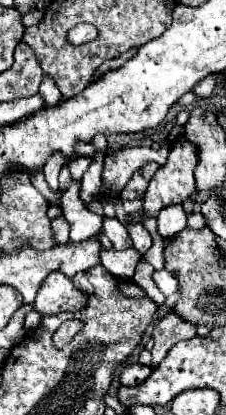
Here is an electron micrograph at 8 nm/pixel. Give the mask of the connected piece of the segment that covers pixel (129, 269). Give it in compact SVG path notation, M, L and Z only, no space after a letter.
M133 247L125 249L125 251L117 251L117 249L101 249L101 265L113 273L115 277L119 275L119 279L123 281L133 281L131 275L135 273L135 265L139 263L141 253L135 251Z

